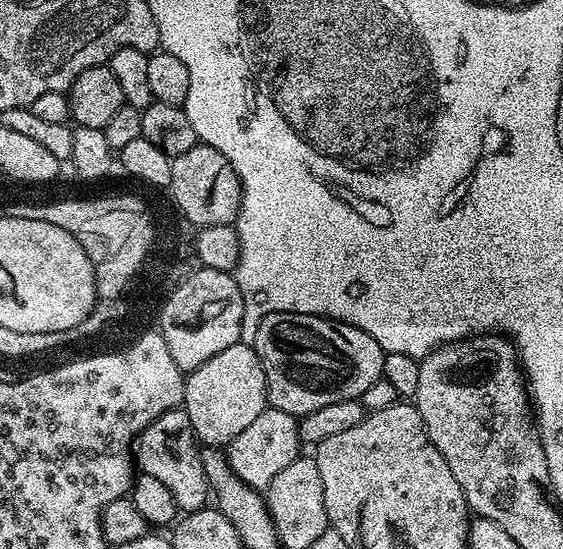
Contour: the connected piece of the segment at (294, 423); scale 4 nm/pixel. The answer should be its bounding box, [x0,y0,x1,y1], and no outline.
[228,406,304,490]

